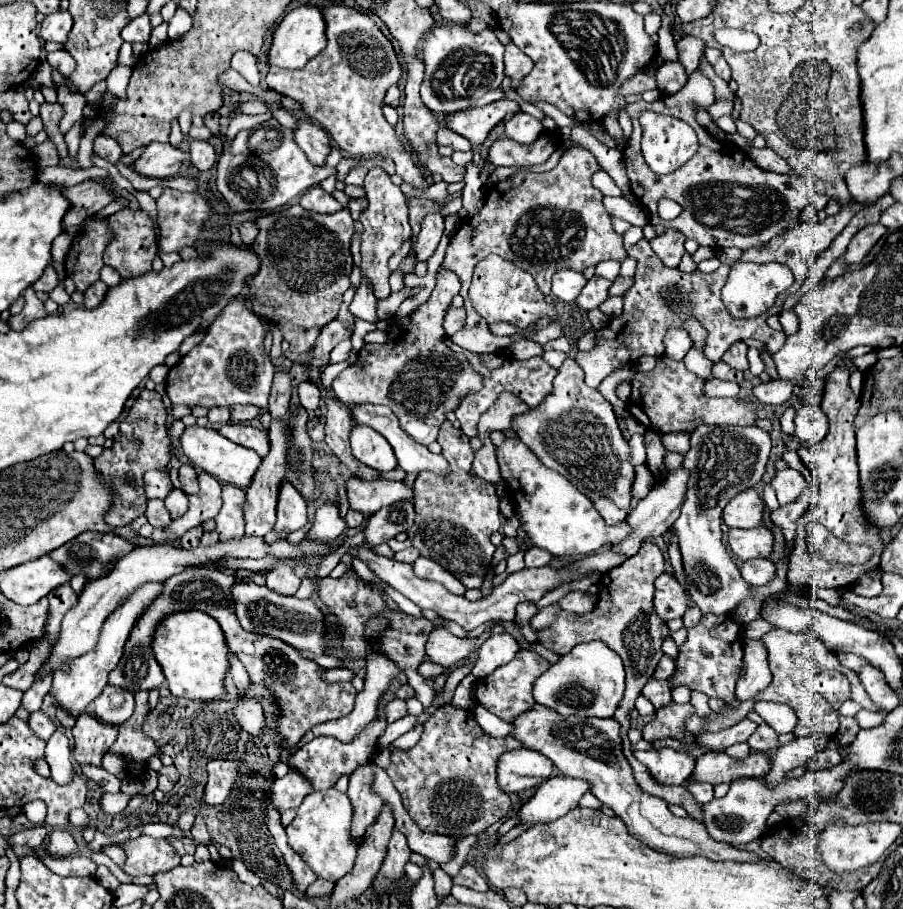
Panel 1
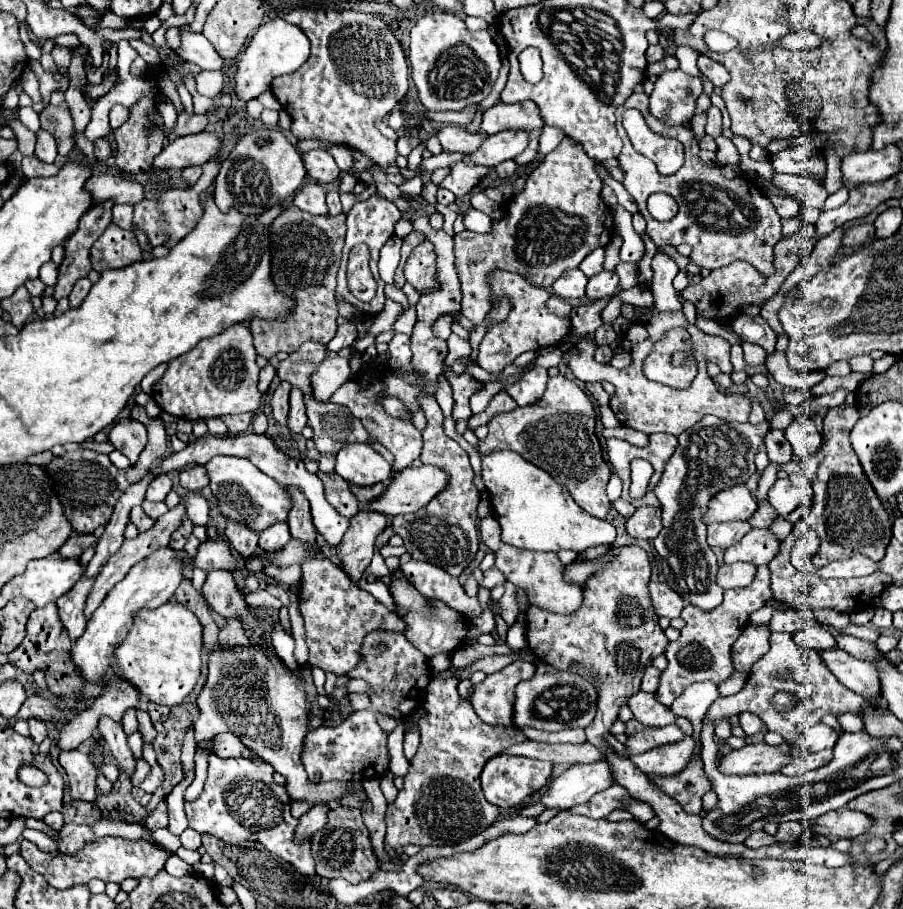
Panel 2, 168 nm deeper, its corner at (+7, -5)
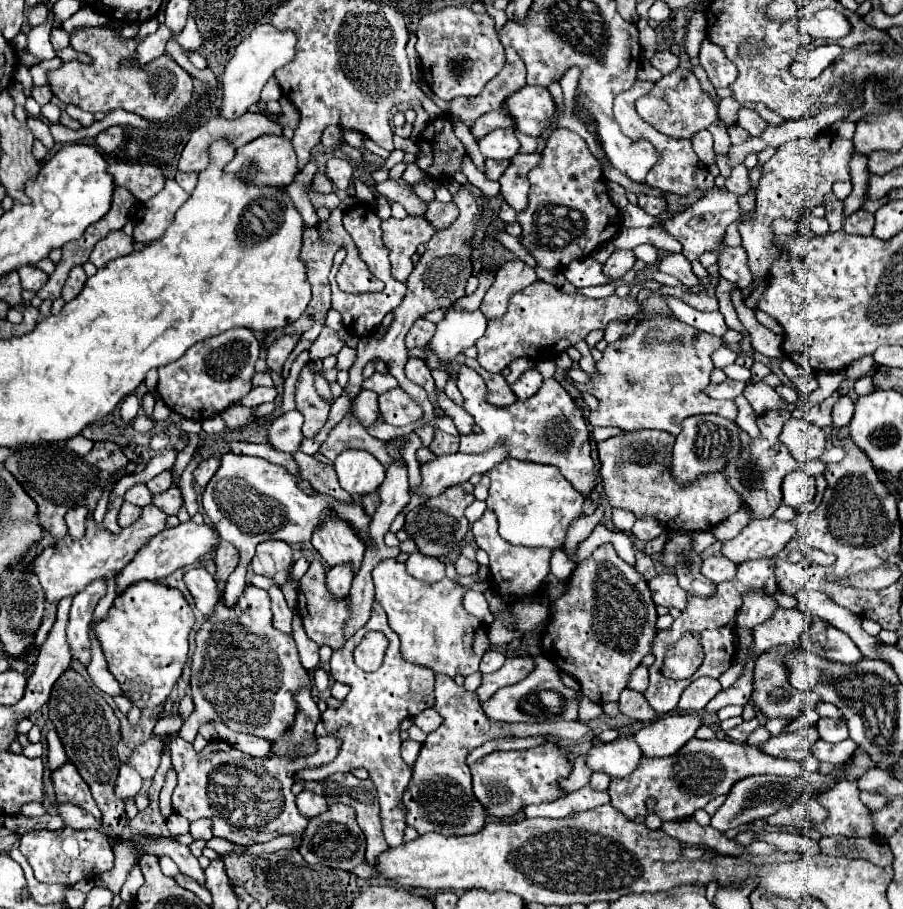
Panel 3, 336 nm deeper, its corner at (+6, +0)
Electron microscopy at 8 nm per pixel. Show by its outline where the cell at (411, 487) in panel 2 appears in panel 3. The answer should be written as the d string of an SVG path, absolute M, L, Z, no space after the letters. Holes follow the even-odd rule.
M493 446L493 450L487 450L485 454L449 454L449 456L439 456L429 464L421 466L421 476L423 484L411 492L423 494L429 498L439 496L445 488L461 484L469 480L473 474L485 474L499 462L507 458L505 446Z

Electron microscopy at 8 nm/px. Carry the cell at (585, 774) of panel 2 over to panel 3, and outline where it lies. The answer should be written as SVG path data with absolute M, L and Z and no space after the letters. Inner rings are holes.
M633 736L629 738L617 738L615 742L593 746L587 756L587 764L597 772L605 772L611 778L625 778L641 760L641 748L637 748L637 742Z

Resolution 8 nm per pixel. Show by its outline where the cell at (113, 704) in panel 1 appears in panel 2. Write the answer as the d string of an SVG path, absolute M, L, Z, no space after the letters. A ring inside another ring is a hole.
M100 717L98 731L102 733L102 737L104 737L104 741L106 741L106 747L118 757L120 769L126 771L128 775L132 775L134 769L136 769L136 763L134 763L134 759L132 759L132 751L128 749L126 733L122 731L122 723L116 723L114 719Z

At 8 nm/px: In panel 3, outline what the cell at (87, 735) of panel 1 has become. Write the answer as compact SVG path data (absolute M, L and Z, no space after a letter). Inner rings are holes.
M67 762L61 770L53 772L53 786L55 786L55 798L57 802L71 802L81 808L85 808L89 814L93 814L97 820L101 818L101 812L97 804L93 802L93 796L89 794L89 786L79 776L77 768Z

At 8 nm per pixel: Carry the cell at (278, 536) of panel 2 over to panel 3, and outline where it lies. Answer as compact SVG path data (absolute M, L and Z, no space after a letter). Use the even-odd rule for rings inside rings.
M281 540L261 542L257 546L255 556L251 558L253 572L271 578L277 588L283 588L283 584L289 582L291 566L293 566L291 546Z

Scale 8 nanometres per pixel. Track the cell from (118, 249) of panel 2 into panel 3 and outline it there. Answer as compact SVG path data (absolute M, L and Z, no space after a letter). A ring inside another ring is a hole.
M123 230L107 234L101 242L97 242L97 246L91 252L91 262L97 268L107 266L107 262L127 256L133 252L133 238L129 238Z

